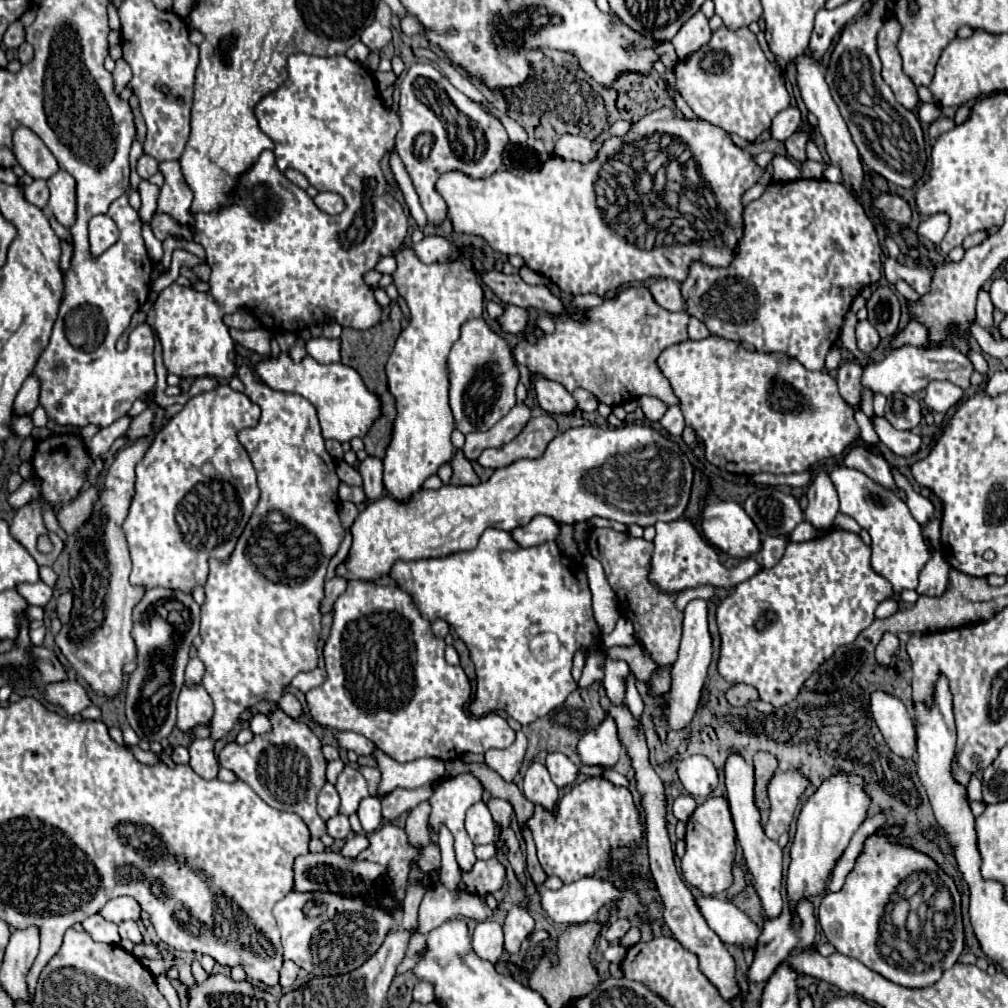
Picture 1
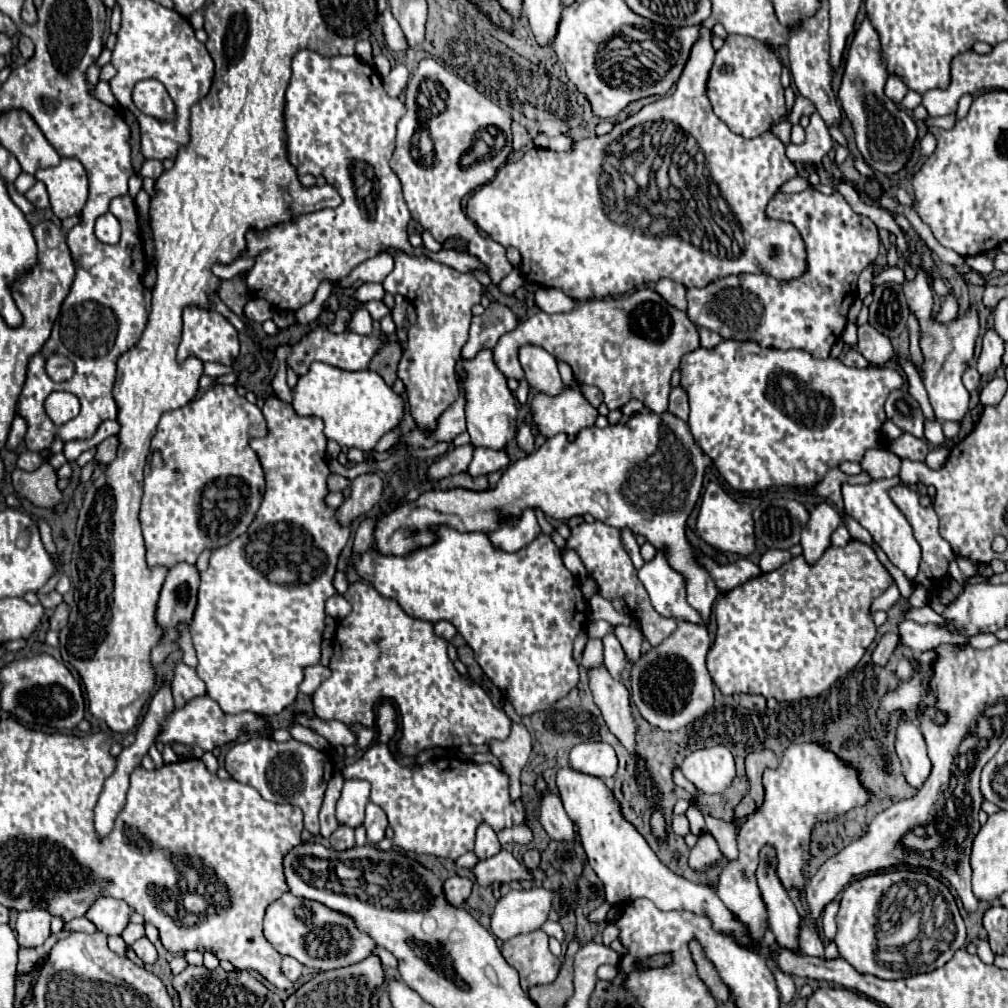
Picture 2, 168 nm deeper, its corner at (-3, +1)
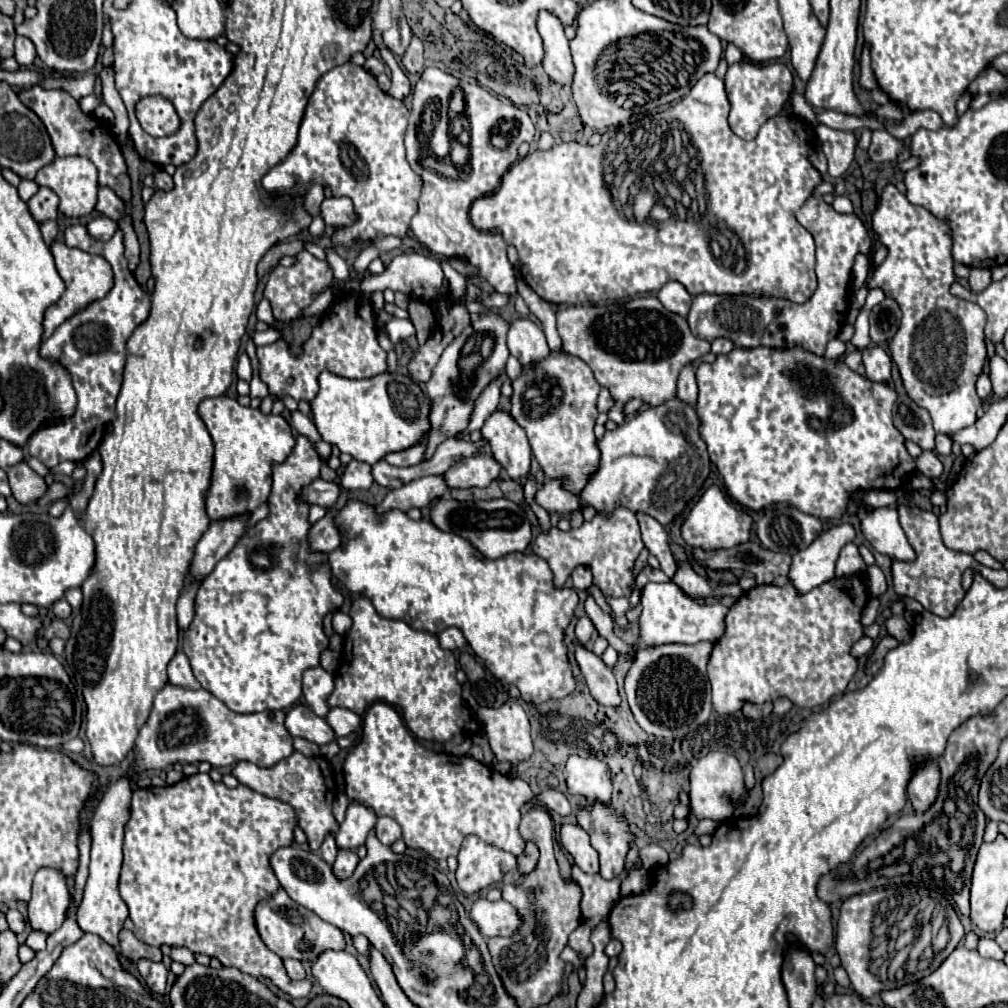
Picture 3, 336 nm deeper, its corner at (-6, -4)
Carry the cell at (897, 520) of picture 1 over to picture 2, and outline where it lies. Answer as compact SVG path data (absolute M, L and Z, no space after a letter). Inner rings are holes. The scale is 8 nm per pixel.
M875 479L871 483L865 485L843 485L843 499L845 499L845 513L849 517L853 517L861 527L865 527L871 537L875 539L875 543L885 551L885 555L889 557L889 561L901 569L905 573L907 579L915 579L917 571L919 571L919 561L921 561L921 547L913 537L911 525L905 519L905 515L895 507L895 503L891 501L887 489L891 487L891 483L887 479Z

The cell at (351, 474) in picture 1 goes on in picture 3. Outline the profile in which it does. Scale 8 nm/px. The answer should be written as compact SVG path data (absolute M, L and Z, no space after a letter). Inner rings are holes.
M318 478L306 486L306 492L302 492L302 496L306 496L310 504L320 504L324 508L330 508L340 496L340 486L336 482L326 482Z

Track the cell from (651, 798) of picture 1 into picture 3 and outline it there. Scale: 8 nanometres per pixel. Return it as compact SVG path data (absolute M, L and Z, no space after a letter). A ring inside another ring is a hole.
M576 644L576 662L586 678L590 694L598 704L604 706L620 706L622 698L618 694L618 684L612 670L602 662L602 658L594 656L594 652Z

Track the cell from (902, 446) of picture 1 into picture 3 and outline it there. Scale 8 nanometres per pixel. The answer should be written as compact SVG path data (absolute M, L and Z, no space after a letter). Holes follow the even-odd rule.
M924 450L916 460L916 468L918 472L922 472L928 478L938 478L942 474L942 462L938 460L938 456L930 450Z

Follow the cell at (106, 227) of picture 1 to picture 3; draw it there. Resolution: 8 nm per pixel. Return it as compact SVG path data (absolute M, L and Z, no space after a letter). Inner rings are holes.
M96 216L96 218L90 220L90 224L88 224L88 230L90 230L90 234L92 234L96 240L110 240L110 238L114 236L116 228L118 228L118 224L116 224L114 220L106 218L106 216Z

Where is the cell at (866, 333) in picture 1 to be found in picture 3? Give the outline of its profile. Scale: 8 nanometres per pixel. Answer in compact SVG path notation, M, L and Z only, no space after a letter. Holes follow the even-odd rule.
M870 346L866 350L862 350L862 360L864 360L864 366L866 366L866 376L874 382L890 382L892 376L890 376L890 370L892 370L892 360L890 356L886 354L884 348L880 346Z

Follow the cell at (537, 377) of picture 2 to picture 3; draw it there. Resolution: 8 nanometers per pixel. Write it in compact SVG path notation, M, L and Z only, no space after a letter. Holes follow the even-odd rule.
M528 318L510 322L508 348L510 348L510 354L516 356L522 366L542 362L550 356L550 348L546 344L546 336L544 336L542 328L536 326Z

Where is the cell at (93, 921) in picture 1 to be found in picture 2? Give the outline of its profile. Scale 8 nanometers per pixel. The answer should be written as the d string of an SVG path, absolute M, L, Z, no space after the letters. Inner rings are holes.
M79 917L79 919L71 919L71 923L65 923L65 929L73 931L83 931L83 933L95 933L97 927L87 919L87 917Z

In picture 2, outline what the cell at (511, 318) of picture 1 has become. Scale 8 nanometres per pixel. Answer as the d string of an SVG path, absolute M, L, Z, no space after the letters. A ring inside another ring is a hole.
M491 303L483 315L471 319L469 339L463 345L461 359L473 359L481 349L493 349L501 335L517 327L517 317L503 303Z

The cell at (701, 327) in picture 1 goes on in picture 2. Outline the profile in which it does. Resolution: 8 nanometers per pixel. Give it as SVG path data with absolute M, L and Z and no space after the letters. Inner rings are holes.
M699 329L699 335L701 335L701 345L705 349L711 349L721 341L721 335L715 331L709 331L709 329Z

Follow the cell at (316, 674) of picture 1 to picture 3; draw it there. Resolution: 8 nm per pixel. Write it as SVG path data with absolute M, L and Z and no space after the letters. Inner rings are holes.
M310 668L304 672L304 700L308 706L318 714L326 716L326 696L334 690L334 676L328 674L324 668Z

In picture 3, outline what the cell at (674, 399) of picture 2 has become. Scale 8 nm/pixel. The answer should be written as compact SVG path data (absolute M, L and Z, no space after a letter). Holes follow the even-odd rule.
M688 364L686 368L682 368L680 378L678 378L678 400L682 400L684 404L694 406L696 398L698 398L698 386L696 386L696 376L694 376L694 368Z

